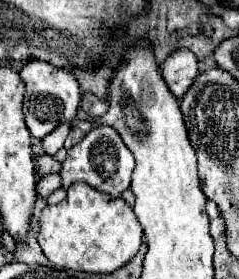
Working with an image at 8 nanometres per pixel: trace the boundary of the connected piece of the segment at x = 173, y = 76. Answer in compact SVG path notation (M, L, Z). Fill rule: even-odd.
M179 49L163 63L161 75L171 95L175 99L181 99L197 77L197 57L189 49Z

